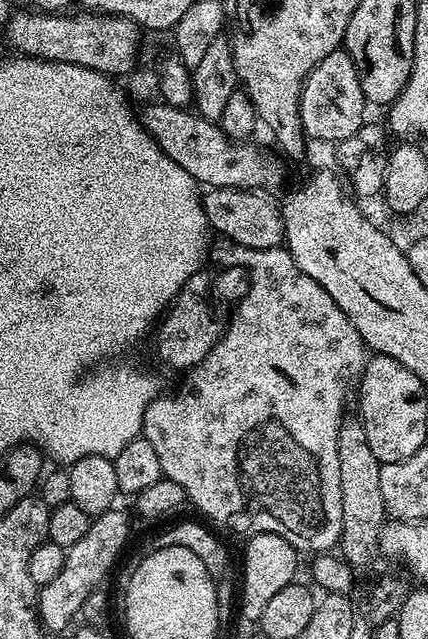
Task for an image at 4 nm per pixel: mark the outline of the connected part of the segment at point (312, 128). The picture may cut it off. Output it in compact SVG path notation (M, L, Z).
M340 48L329 52L329 56L325 56L325 60L321 60L321 64L313 68L313 72L303 85L303 95L299 103L301 124L308 139L316 138L319 142L338 144L345 140L345 136L353 136L353 132L357 132L357 128L363 126L365 99L361 92L361 80L346 49Z

